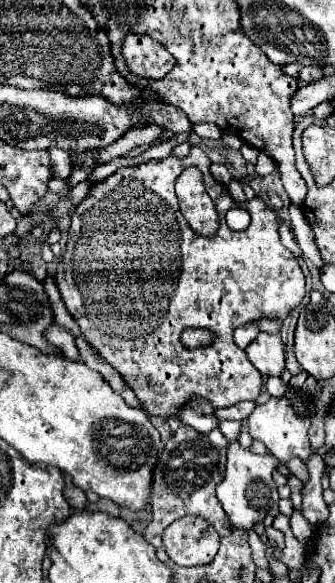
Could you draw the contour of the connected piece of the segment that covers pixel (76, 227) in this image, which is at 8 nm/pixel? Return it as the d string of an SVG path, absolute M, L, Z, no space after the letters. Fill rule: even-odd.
M193 145L189 155L187 157L175 157L175 155L169 155L167 159L163 161L147 161L147 163L139 163L135 167L123 167L123 169L117 169L113 175L105 177L103 181L97 181L93 183L89 195L83 199L81 205L77 205L73 217L71 217L71 227L69 227L69 241L67 241L67 247L65 247L65 255L61 257L59 265L57 265L57 275L55 275L55 281L57 281L57 287L61 291L61 297L67 305L67 311L75 317L77 325L81 327L81 333L83 337L89 341L89 345L109 363L113 365L121 377L125 379L125 383L135 391L141 407L149 413L149 415L155 415L155 417L163 417L163 419L177 419L179 415L179 407L183 407L183 403L189 403L189 399L193 395L197 397L203 397L207 399L215 409L221 409L221 407L231 407L239 401L255 401L257 395L261 393L261 387L263 387L263 379L261 379L261 373L249 363L247 355L243 349L239 349L235 343L233 343L233 331L235 327L239 325L245 325L245 323L251 323L251 321L259 321L261 317L267 317L267 319L275 319L275 321L281 321L289 315L289 311L293 307L297 307L303 297L305 297L305 277L303 277L303 271L297 263L297 259L291 255L291 251L287 247L283 247L281 239L279 239L279 215L263 201L263 199L251 199L251 201L245 201L243 207L249 211L251 215L251 225L245 229L245 231L233 231L227 227L225 223L225 213L229 209L237 207L237 203L231 199L229 191L225 185L217 183L209 171L209 157L205 155L205 151L199 147L199 145ZM187 167L197 167L203 175L203 183L205 183L205 191L209 193L209 197L213 199L215 203L215 209L219 213L219 229L213 237L203 237L203 235L197 235L188 225L187 221L180 212L179 202L175 193L175 179L183 173L183 169ZM185 329L209 329L211 333L215 333L211 345L207 347L199 347L199 349L185 349L183 343L181 343L181 333Z

